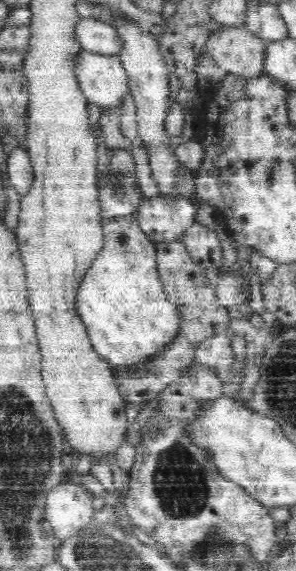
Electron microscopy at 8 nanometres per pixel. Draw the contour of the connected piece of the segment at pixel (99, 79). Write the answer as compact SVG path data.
M82 52L77 66L78 81L90 104L102 109L117 107L121 112L123 100L131 97L130 76L118 55Z

